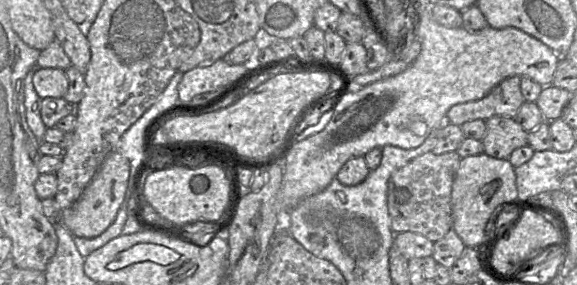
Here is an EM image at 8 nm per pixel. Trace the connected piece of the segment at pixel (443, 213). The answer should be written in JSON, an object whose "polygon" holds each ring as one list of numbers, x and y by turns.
{"polygon":[[427,152,395,171,388,182,387,202,394,233,419,233,432,242,452,229,452,185,461,158,457,152,435,155]]}

